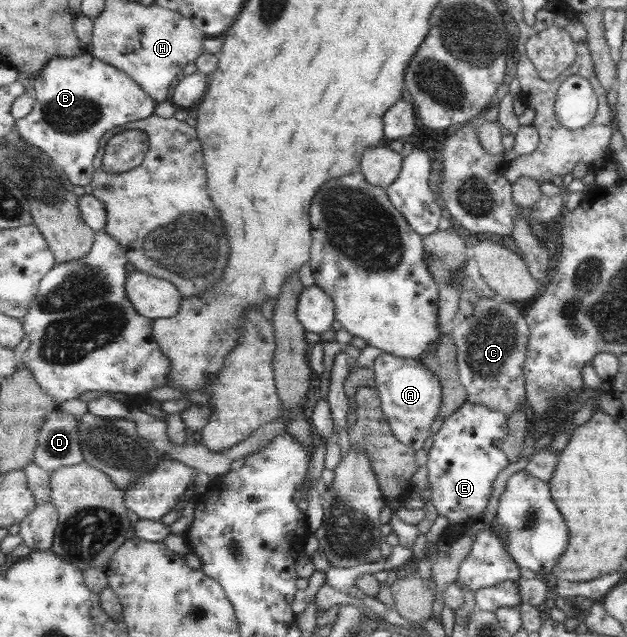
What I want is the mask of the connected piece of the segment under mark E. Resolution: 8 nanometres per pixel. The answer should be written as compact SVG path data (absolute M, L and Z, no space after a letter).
M468 401L444 418L437 432L431 435L432 445L427 450L425 465L428 470L427 488L435 511L448 520L442 536L450 542L466 534L486 508L492 481L509 463L500 450L506 435L506 416Z

